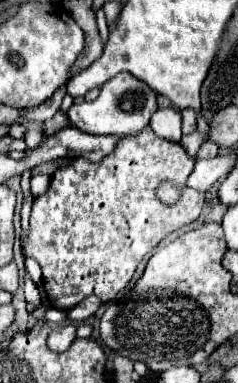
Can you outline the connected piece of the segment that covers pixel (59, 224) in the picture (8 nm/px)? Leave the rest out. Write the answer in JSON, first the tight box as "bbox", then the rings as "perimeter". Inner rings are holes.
{"bbox":[23,126,205,310],"perimeter":[[[147,126],[143,132],[121,138],[113,154],[93,164],[77,158],[69,166],[61,166],[51,176],[49,192],[35,198],[29,220],[29,234],[25,238],[23,256],[35,258],[43,270],[43,286],[53,304],[59,310],[71,310],[87,296],[97,296],[101,302],[111,302],[129,284],[139,262],[171,232],[199,218],[205,204],[205,192],[189,188],[185,182],[193,172],[193,160],[187,156],[181,144],[163,140]],[[161,182],[173,182],[179,188],[179,200],[175,204],[163,204],[157,198]]]}

